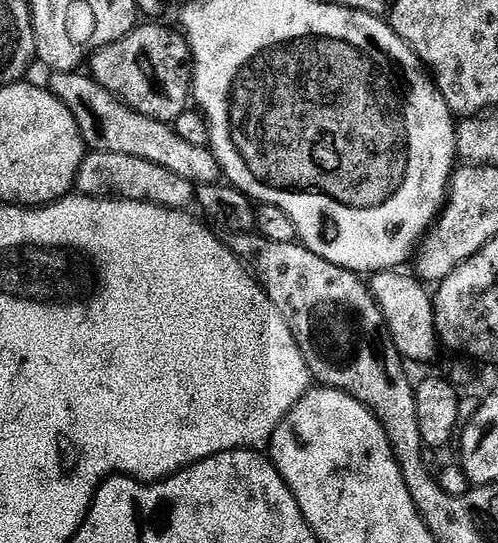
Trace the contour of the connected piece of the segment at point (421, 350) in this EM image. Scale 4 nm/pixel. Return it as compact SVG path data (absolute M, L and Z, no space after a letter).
M383 270L369 279L369 287L382 312L390 341L391 338L393 340L392 347L395 346L398 350L396 353L409 360L419 360L427 357L434 350L435 344L437 345L434 301L430 291L425 290L426 285L416 275L409 274L397 270Z

